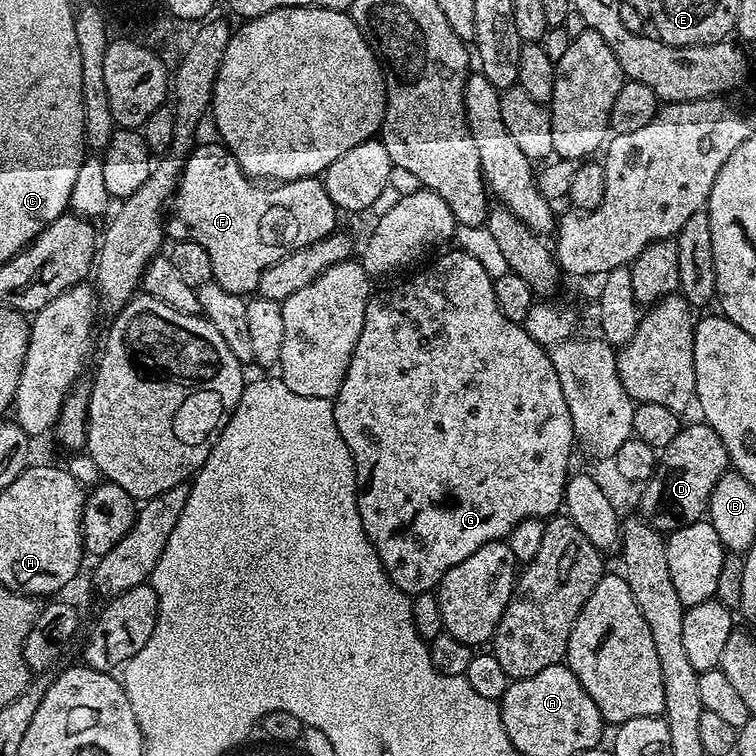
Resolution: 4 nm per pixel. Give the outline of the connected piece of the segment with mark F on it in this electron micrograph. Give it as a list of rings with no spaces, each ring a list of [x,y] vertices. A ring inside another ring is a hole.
[[[215,143],[193,147],[184,161],[184,169],[180,171],[180,180],[176,183],[174,199],[170,204],[166,232],[173,241],[193,240],[206,246],[214,283],[222,286],[222,290],[230,290],[230,294],[247,297],[257,291],[262,272],[268,267],[274,266],[288,253],[325,240],[337,231],[338,209],[334,202],[330,202],[323,179],[307,176],[265,186],[244,173],[229,148],[225,148],[223,143]]]

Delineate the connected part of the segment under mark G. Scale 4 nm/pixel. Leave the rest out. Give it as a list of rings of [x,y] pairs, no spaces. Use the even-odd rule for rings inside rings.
[[[459,250],[451,251],[438,257],[436,264],[422,269],[417,276],[410,277],[405,284],[400,284],[389,292],[377,291],[368,297],[362,334],[358,334],[346,378],[332,400],[338,434],[342,434],[356,463],[356,501],[362,526],[372,539],[388,577],[397,588],[413,598],[423,592],[433,591],[446,570],[450,570],[450,566],[458,566],[458,562],[463,562],[465,558],[470,558],[474,550],[486,546],[492,540],[504,540],[511,534],[512,528],[518,526],[518,522],[529,518],[555,517],[564,503],[564,487],[568,484],[570,475],[568,463],[572,460],[572,448],[574,450],[577,443],[570,408],[562,394],[562,385],[555,373],[549,349],[534,342],[534,338],[526,334],[523,324],[510,322],[510,318],[500,312],[496,282],[490,274],[486,274],[485,268],[474,258],[470,258],[470,254]]]

